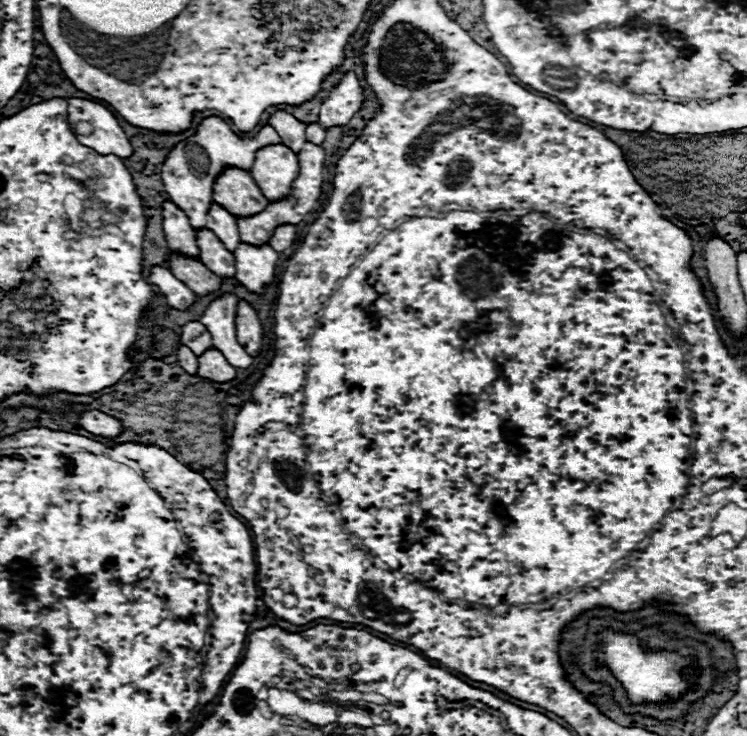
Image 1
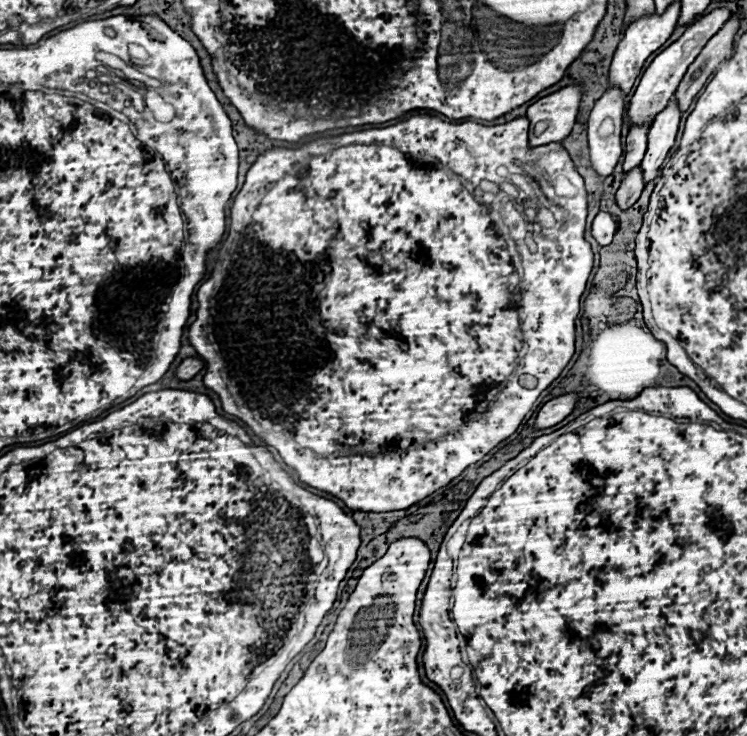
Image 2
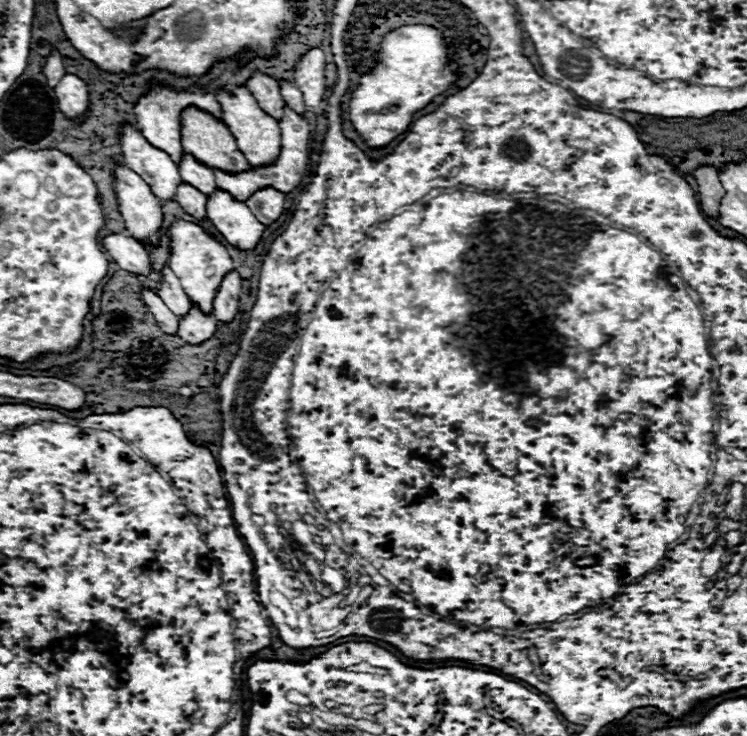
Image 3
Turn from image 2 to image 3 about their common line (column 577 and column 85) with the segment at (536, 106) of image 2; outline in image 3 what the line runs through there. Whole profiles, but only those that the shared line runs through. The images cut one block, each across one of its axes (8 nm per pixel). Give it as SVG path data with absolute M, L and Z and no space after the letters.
M66 74L56 86L58 108L68 120L78 120L88 112L90 94L86 84L76 74Z

